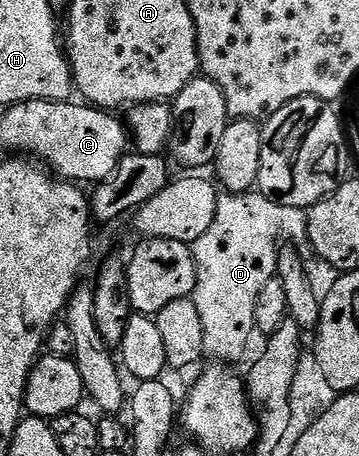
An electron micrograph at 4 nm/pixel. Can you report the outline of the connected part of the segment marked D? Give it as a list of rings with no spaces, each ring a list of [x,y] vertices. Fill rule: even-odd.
[[[222,192],[213,225],[191,245],[197,266],[197,285],[192,295],[205,328],[204,356],[235,365],[247,351],[255,331],[255,314],[267,282],[277,275],[283,235],[296,248],[309,244],[307,211],[286,207],[258,193]]]

